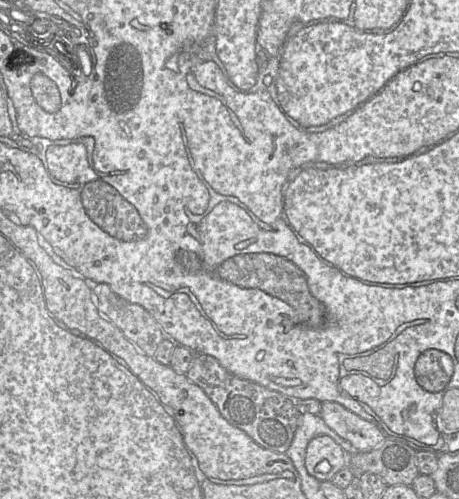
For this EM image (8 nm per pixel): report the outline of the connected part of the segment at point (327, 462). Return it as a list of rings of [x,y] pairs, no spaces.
[[[320,435],[306,449],[305,467],[317,481],[331,481],[335,474],[348,466],[348,454],[332,438]]]

